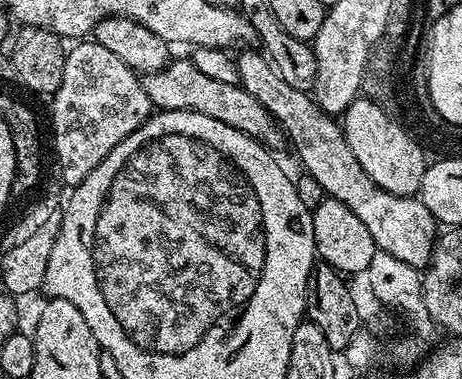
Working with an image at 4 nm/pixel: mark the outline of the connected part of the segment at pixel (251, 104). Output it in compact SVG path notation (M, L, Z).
M190 59L184 61L169 60L158 71L147 74L143 78L144 90L150 99L150 103L157 110L169 109L170 111L198 111L198 115L210 115L210 119L222 119L230 127L250 135L261 145L269 150L276 151L282 141L282 130L276 123L276 118L268 113L250 91L246 91L240 85L230 83L218 83L215 79L209 79Z

